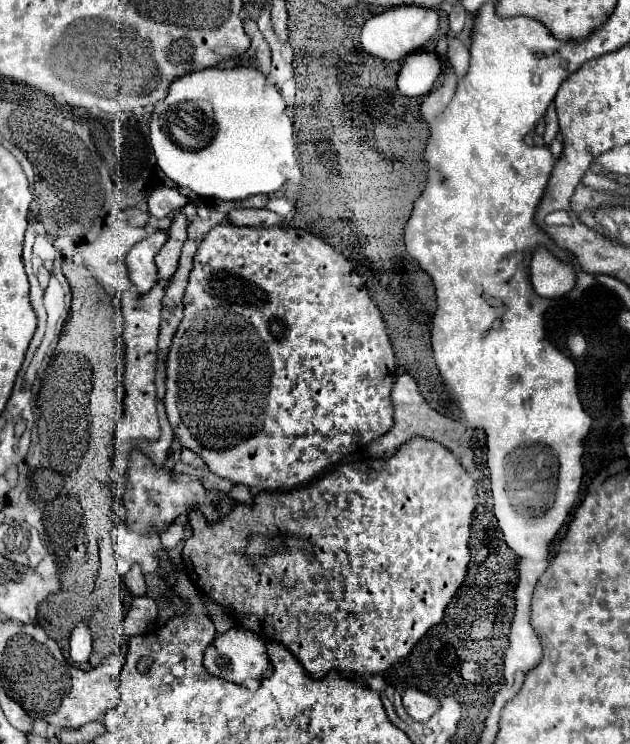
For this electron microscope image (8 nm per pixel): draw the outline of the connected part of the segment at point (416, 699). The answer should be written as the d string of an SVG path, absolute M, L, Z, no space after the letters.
M409 687L403 693L403 705L405 711L415 719L415 721L427 721L437 709L439 709L439 701L423 691L417 691L413 687Z

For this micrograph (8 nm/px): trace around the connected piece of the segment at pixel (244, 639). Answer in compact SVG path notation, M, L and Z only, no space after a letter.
M235 627L235 629L229 629L223 635L217 635L217 639L213 641L213 645L209 645L209 649L205 651L203 665L215 677L227 679L231 683L237 683L237 685L243 685L251 691L256 691L258 684L260 685L259 679L269 669L269 657L267 657L267 651L265 651L265 641L261 641L255 633L249 633L249 631L243 631L243 629Z

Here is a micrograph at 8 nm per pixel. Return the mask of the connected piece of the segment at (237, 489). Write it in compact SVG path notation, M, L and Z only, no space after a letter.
M233 485L227 495L231 495L231 499L237 501L237 503L253 505L253 495L251 495L251 491L249 491L245 485Z

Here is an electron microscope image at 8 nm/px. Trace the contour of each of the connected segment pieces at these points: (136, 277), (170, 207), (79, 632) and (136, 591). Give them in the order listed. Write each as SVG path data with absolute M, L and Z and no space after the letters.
M155 231L143 241L139 241L129 253L127 253L127 267L129 277L139 289L139 293L147 293L157 283L157 269L155 269L155 253L165 245L167 233Z
M161 187L161 189L155 189L151 195L149 195L149 213L157 219L163 219L167 217L169 213L173 213L175 209L181 209L189 203L187 195L181 193L179 189L171 189L171 187Z
M79 623L71 633L69 657L73 663L85 663L91 653L91 633L85 623Z
M133 565L127 575L125 575L125 585L127 585L127 591L135 597L143 597L145 591L147 591L147 585L145 585L145 579L143 579L143 573L141 573L141 567L139 565Z

